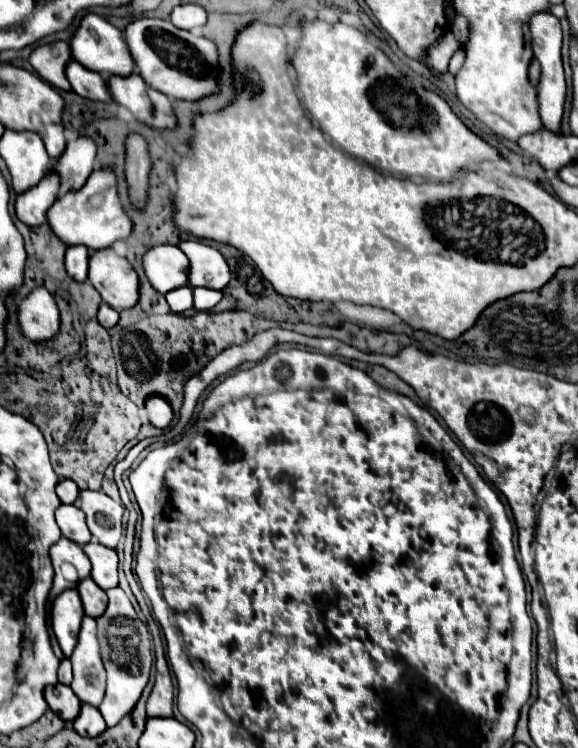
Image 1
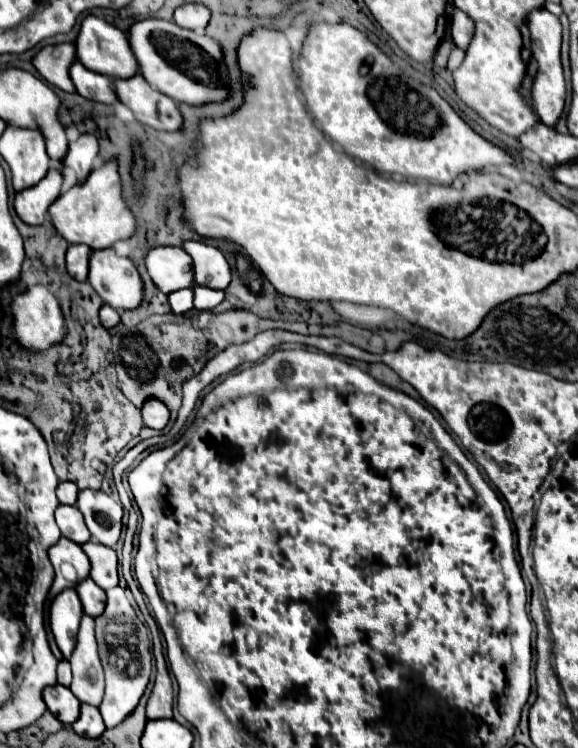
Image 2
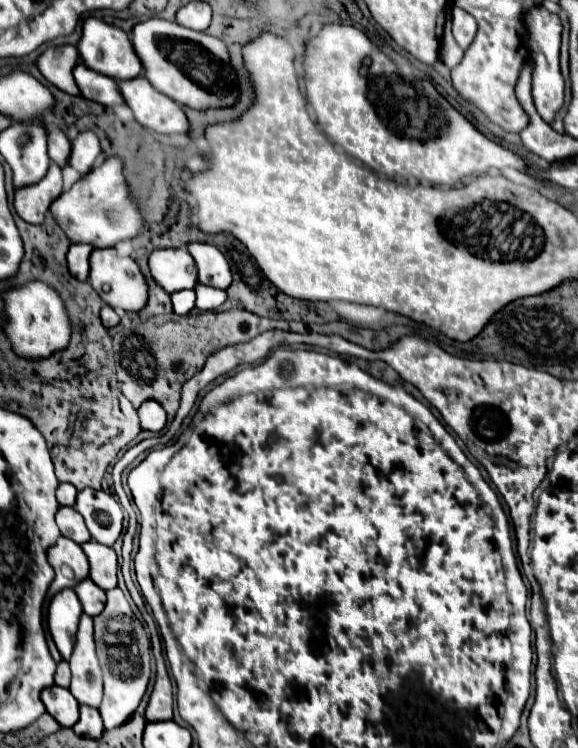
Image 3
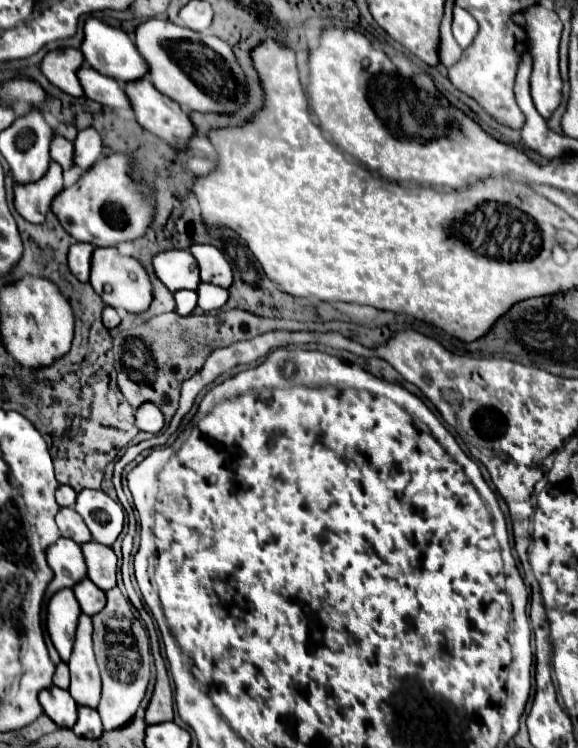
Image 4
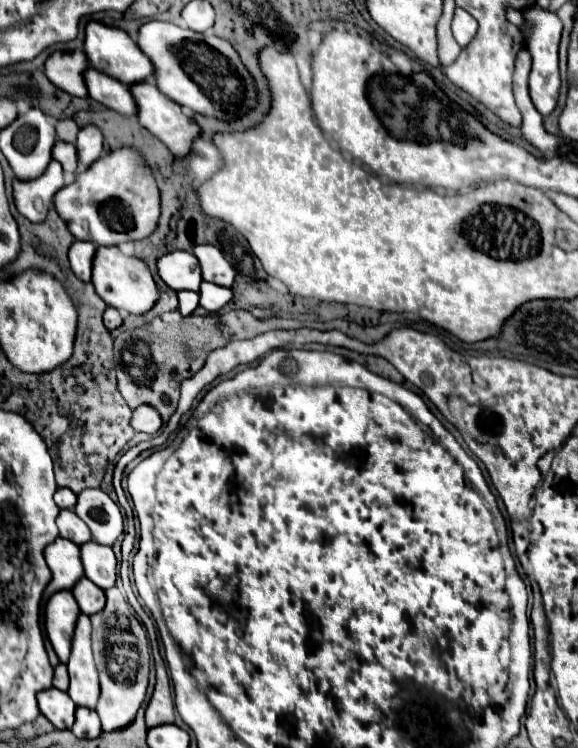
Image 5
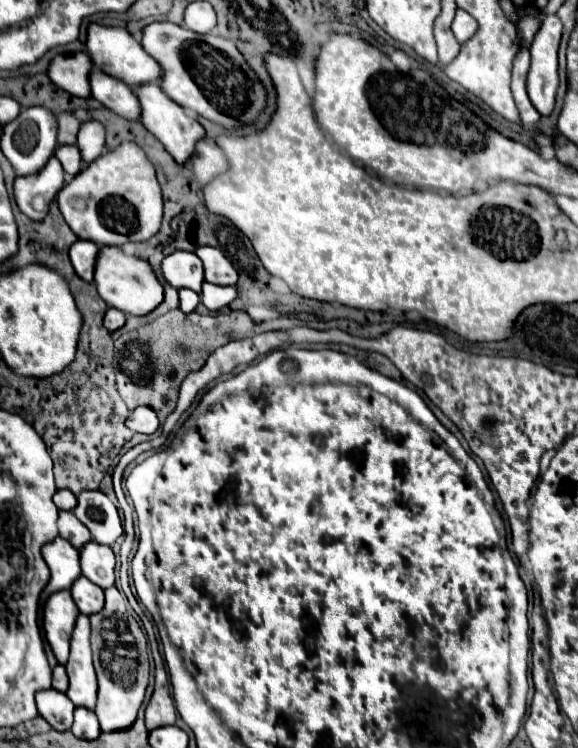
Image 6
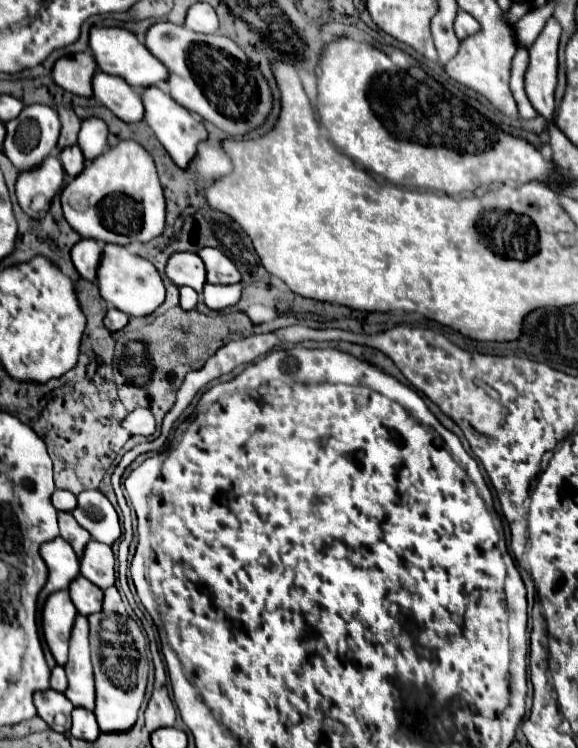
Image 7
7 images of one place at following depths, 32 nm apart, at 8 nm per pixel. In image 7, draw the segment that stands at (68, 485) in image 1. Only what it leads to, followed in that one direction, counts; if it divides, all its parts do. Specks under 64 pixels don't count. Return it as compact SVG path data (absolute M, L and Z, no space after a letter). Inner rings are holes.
M56 490L52 494L52 504L58 508L58 510L64 510L64 512L72 512L72 508L76 508L76 496L68 490Z

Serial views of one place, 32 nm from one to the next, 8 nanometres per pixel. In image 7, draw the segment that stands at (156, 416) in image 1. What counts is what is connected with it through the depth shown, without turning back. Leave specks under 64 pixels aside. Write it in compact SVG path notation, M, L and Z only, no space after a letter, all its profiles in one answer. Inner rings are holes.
M136 408L126 416L122 426L132 434L150 436L156 432L156 418L152 416L152 412L148 412L148 408Z

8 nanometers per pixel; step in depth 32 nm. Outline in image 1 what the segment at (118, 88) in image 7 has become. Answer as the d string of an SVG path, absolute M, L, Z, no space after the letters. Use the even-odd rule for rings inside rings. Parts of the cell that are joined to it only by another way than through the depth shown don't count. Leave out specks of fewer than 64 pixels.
M70 60L68 68L66 68L66 76L68 76L68 82L76 94L80 94L88 100L102 100L102 102L110 100L110 94L104 88L106 80L98 72L84 68L76 60Z

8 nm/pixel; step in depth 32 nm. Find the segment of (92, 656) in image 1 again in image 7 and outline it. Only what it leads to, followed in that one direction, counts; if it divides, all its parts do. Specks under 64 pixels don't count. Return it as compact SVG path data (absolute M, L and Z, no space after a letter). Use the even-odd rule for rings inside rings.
M78 614L72 638L70 638L70 658L64 666L68 674L68 690L64 692L66 698L74 706L82 706L86 710L94 708L96 686L94 686L94 672L90 662L90 644L88 644L88 618Z

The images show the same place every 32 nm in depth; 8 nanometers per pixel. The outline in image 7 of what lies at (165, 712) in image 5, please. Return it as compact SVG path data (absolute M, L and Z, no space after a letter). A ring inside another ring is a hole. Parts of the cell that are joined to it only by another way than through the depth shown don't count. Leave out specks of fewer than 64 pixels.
M154 654L154 666L156 666L156 682L154 682L152 698L146 706L148 732L154 732L154 730L164 728L164 726L174 726L174 720L176 720L176 708L174 708L170 694L168 694L166 668L164 668L160 654Z

